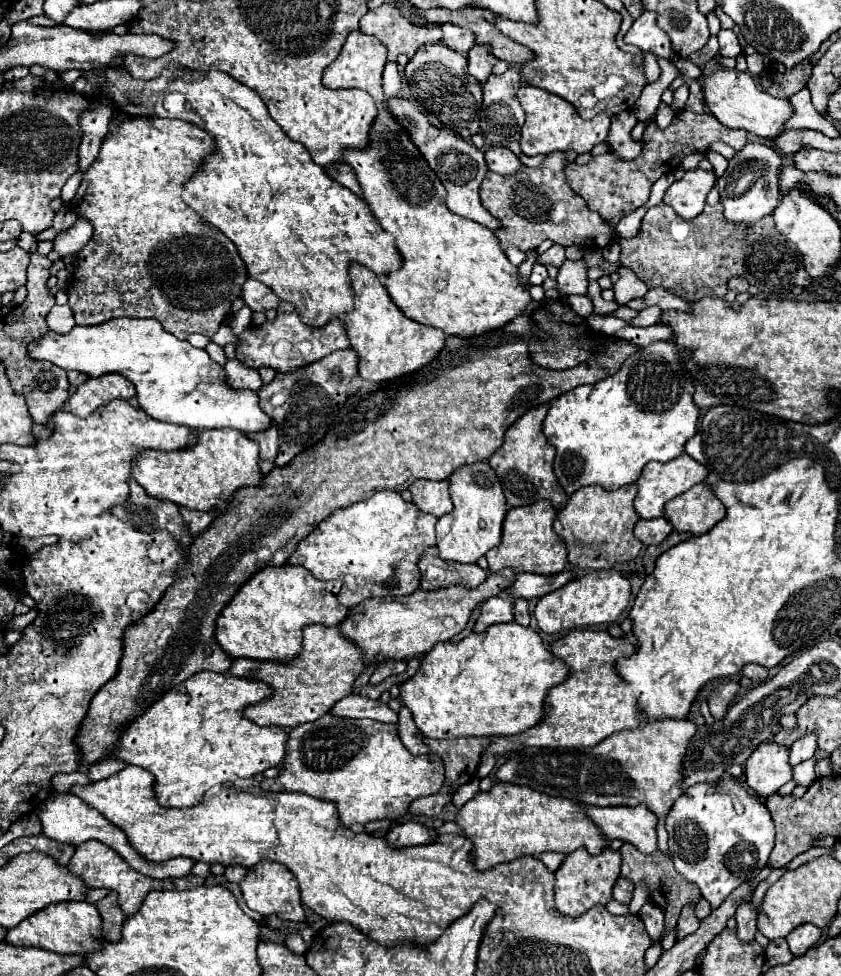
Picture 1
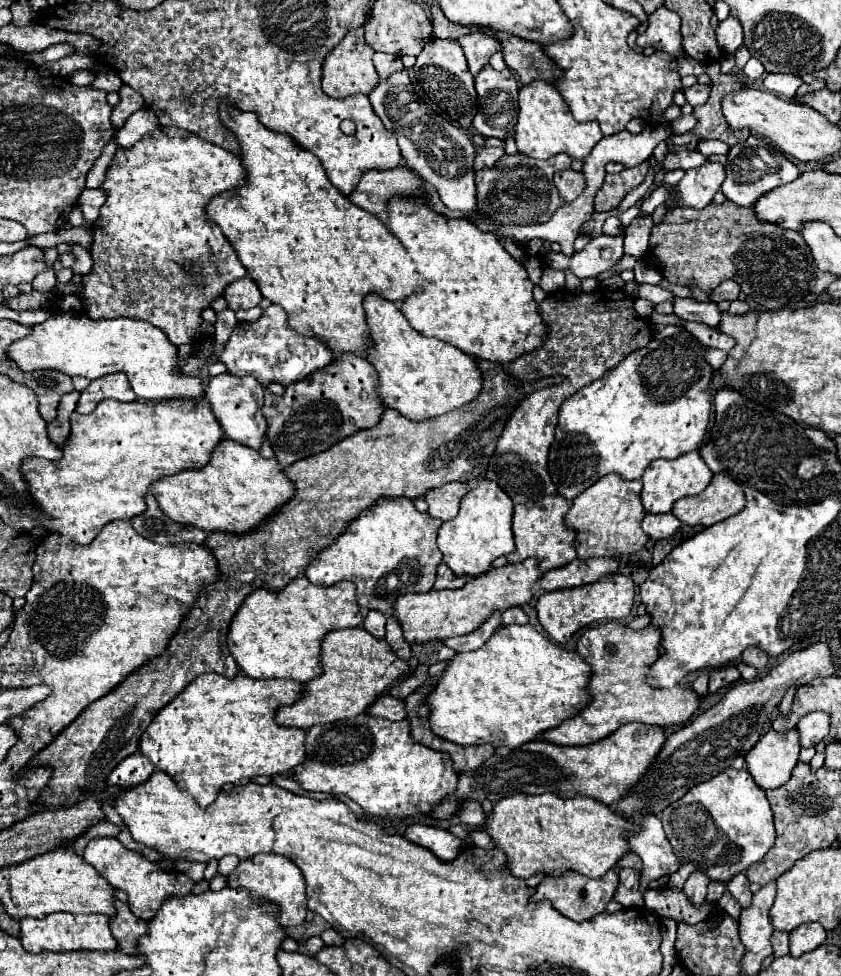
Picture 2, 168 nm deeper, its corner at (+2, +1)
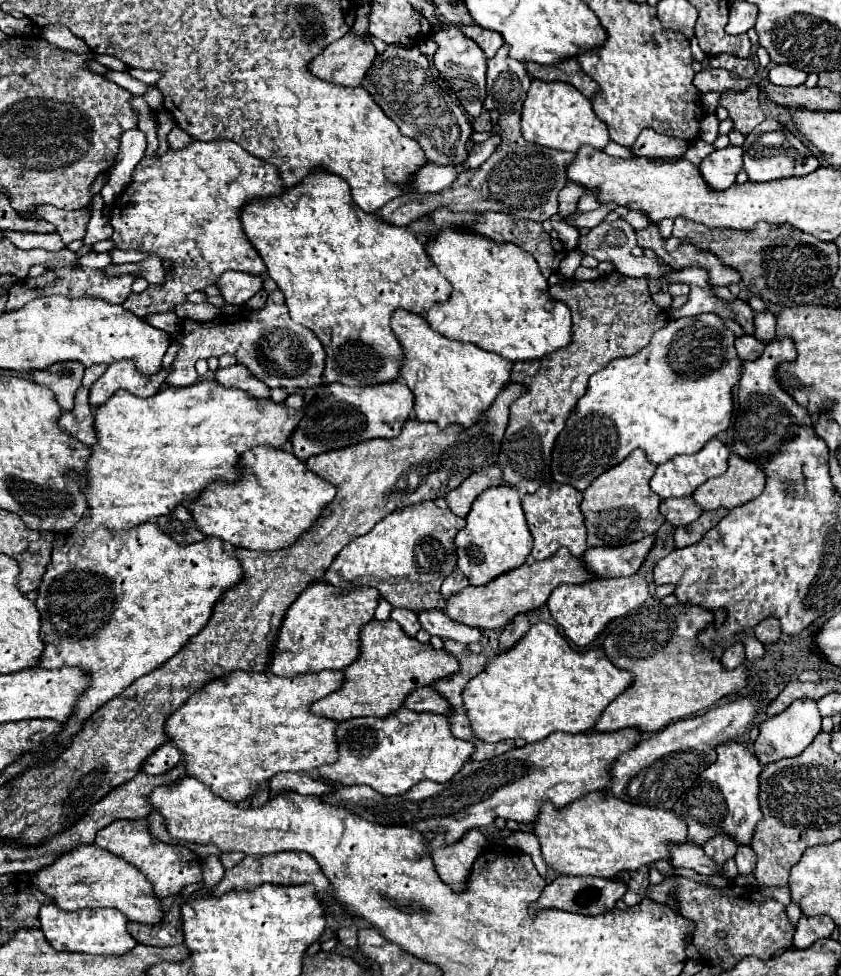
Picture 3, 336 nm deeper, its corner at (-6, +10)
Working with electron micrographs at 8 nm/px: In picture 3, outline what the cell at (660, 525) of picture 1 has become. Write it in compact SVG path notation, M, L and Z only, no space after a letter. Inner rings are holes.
M687 496L687 498L667 498L667 500L661 502L659 510L665 516L665 520L673 526L689 524L689 522L697 520L703 512L691 496Z

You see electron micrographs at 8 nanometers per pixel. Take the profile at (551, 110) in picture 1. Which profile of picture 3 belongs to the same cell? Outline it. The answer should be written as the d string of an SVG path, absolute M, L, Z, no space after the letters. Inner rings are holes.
M531 82L521 110L521 130L527 142L565 152L575 152L583 144L603 150L609 142L607 124L597 118L589 98L577 94L577 90L573 86L567 86L565 82Z

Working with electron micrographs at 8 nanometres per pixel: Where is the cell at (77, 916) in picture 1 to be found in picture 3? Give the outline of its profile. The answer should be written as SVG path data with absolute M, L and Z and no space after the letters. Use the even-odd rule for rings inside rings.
M47 904L39 912L41 930L51 946L59 952L85 952L103 956L121 956L137 946L135 938L127 930L127 918L113 908L83 908L75 912L65 912L55 904Z

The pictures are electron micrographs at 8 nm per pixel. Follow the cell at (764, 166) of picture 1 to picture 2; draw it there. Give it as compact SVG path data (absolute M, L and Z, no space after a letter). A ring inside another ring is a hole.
M753 137L747 139L741 145L731 147L727 159L729 159L727 165L725 165L727 177L725 177L723 185L721 185L721 193L729 201L733 201L735 205L739 205L739 207L753 207L761 195L769 193L771 189L775 189L779 185L791 183L791 181L795 181L799 177L799 169L781 151L771 149L765 143L755 145ZM741 157L749 157L749 167L741 167Z

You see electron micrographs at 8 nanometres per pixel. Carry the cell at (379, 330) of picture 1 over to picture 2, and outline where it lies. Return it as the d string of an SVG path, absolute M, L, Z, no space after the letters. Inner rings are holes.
M369 293L363 299L363 307L371 331L367 361L379 373L375 391L387 407L397 409L409 419L421 421L443 415L475 399L481 389L481 373L473 357L445 341L423 337L407 323L399 307L379 293Z

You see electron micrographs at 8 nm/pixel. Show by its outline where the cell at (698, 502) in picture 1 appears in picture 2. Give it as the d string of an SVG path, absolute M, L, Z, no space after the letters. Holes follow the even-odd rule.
M713 475L703 495L691 495L679 499L671 513L685 525L709 527L743 509L743 489L727 475Z

